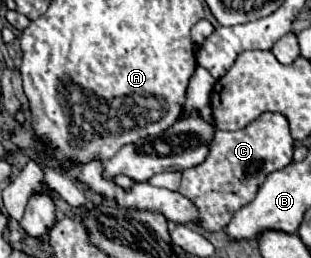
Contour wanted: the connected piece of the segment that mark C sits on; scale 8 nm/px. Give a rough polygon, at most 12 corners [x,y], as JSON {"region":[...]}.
{"region":[[287,117],[217,129],[177,193],[221,231],[293,161]]}

